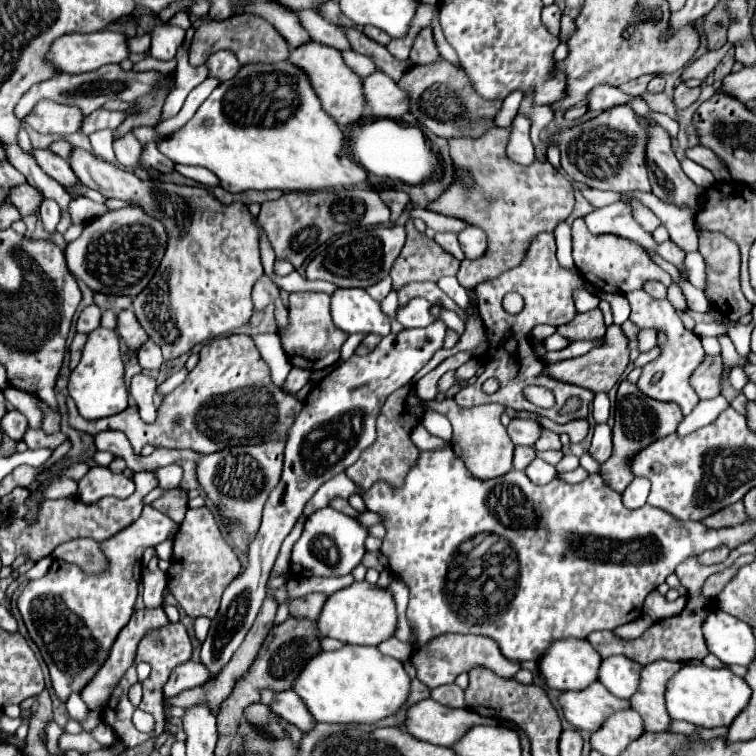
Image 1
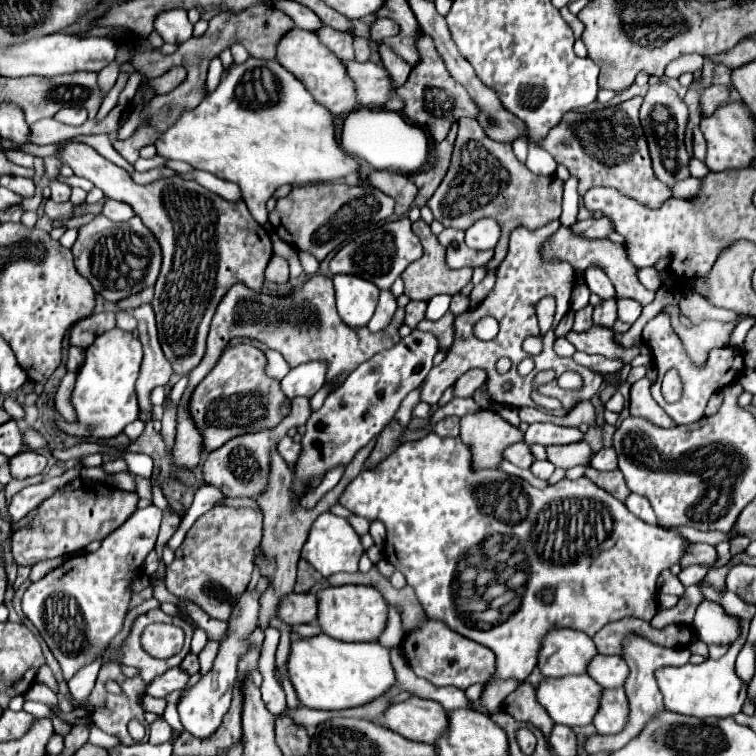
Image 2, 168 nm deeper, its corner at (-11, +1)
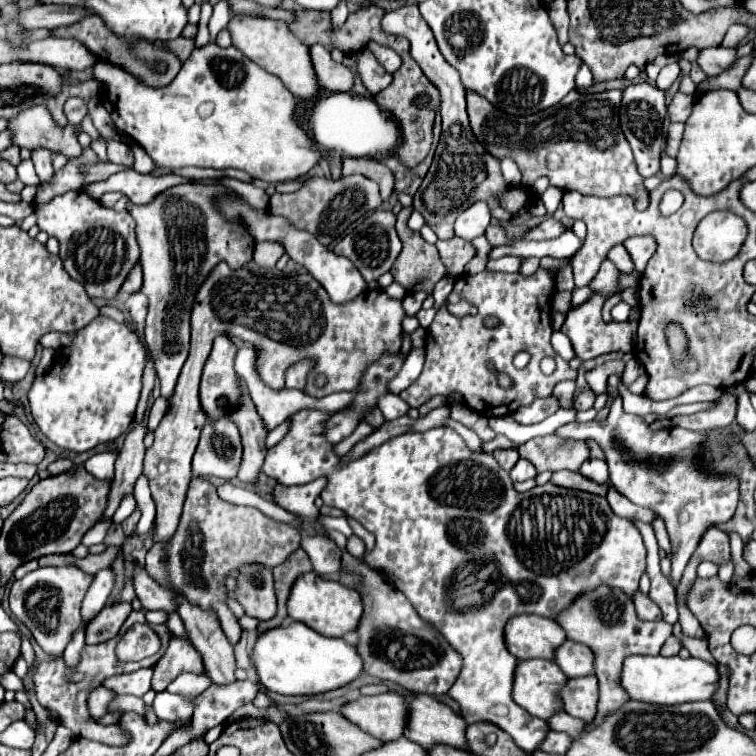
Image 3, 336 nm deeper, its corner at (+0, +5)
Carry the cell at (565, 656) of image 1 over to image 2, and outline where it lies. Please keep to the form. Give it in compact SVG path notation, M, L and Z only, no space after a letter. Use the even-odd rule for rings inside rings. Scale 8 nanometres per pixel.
M555 628L541 642L537 666L547 678L585 674L587 662L595 654L595 644L587 634L573 628Z

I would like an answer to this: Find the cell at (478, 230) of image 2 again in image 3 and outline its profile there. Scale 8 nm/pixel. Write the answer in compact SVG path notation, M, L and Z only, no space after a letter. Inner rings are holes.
M476 202L458 216L458 220L454 224L454 232L456 232L458 238L462 238L466 242L472 242L474 238L484 234L490 220L492 218L490 218L488 206L484 206L484 202Z

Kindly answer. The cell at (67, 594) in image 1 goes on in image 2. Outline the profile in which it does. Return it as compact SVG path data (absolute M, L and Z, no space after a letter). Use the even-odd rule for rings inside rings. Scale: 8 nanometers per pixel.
M147 506L147 508L135 510L135 514L129 518L129 522L125 522L121 528L113 530L101 542L101 548L97 552L67 558L59 568L51 570L39 582L33 582L25 590L23 602L21 602L23 612L33 622L33 626L39 630L39 634L47 642L49 650L61 664L65 680L69 680L79 668L91 664L99 656L103 646L109 644L113 640L113 636L121 630L125 614L129 610L129 600L131 600L129 584L135 576L143 574L143 562L145 562L147 554L155 548L159 524L161 524L161 510L157 506Z

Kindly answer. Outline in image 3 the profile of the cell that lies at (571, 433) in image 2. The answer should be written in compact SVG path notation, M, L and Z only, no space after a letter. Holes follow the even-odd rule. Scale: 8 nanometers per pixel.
M618 398L612 402L610 414L604 422L570 422L560 426L554 434L564 440L596 440L610 466L610 484L632 504L654 510L666 522L672 540L670 582L674 586L680 582L684 566L698 548L704 532L710 526L728 522L736 512L740 490L738 476L712 472L702 466L700 454L708 442L708 430L696 432L678 426L652 430L640 416L624 412L622 398Z

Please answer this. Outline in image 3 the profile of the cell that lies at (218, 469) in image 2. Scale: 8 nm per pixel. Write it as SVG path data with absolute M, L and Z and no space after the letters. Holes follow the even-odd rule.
M220 418L220 422L208 422L202 430L200 444L192 460L192 472L200 478L236 478L242 462L242 440L238 426Z

